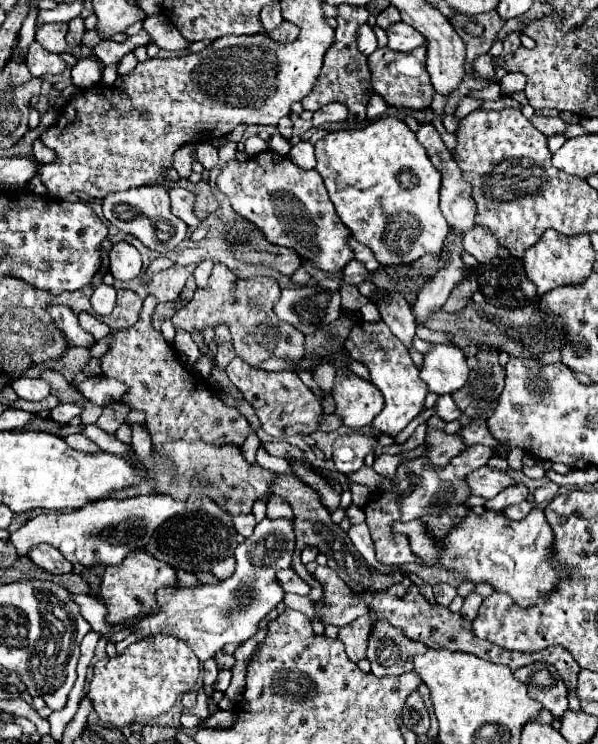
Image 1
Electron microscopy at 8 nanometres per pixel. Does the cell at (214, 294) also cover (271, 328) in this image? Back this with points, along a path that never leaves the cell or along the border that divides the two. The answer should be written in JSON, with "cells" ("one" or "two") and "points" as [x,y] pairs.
{"cells":"one","points":[[222,308],[244,319],[258,330]]}

